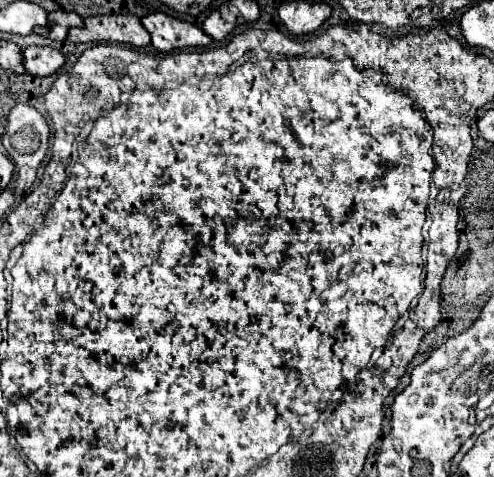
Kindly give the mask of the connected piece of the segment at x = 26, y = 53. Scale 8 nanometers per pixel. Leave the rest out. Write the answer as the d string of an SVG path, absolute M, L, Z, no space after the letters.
M26 47L22 51L22 61L30 75L46 77L64 65L64 55L54 47Z

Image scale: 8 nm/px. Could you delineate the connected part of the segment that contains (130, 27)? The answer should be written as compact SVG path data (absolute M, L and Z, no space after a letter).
M96 15L84 19L84 27L68 31L74 43L124 43L130 47L150 45L150 35L136 15Z

